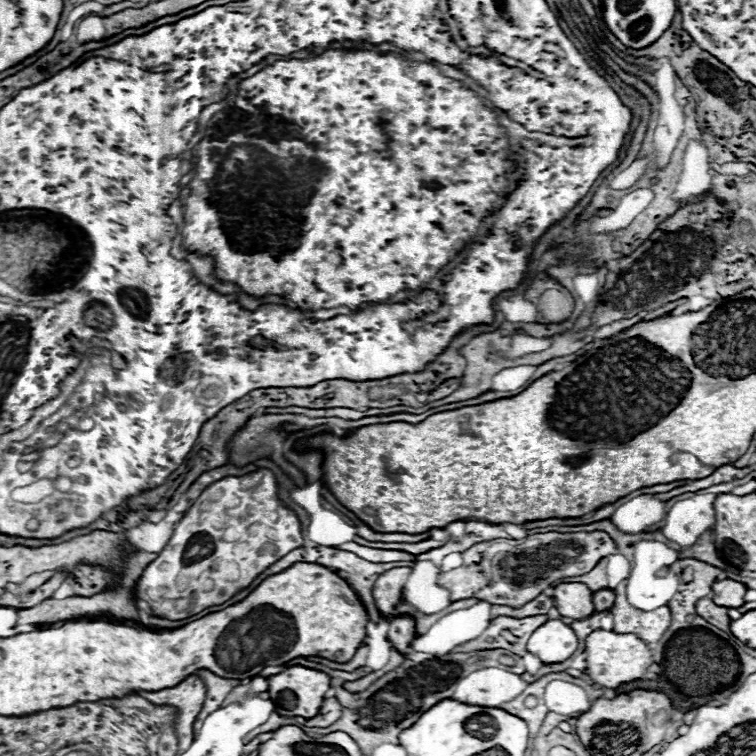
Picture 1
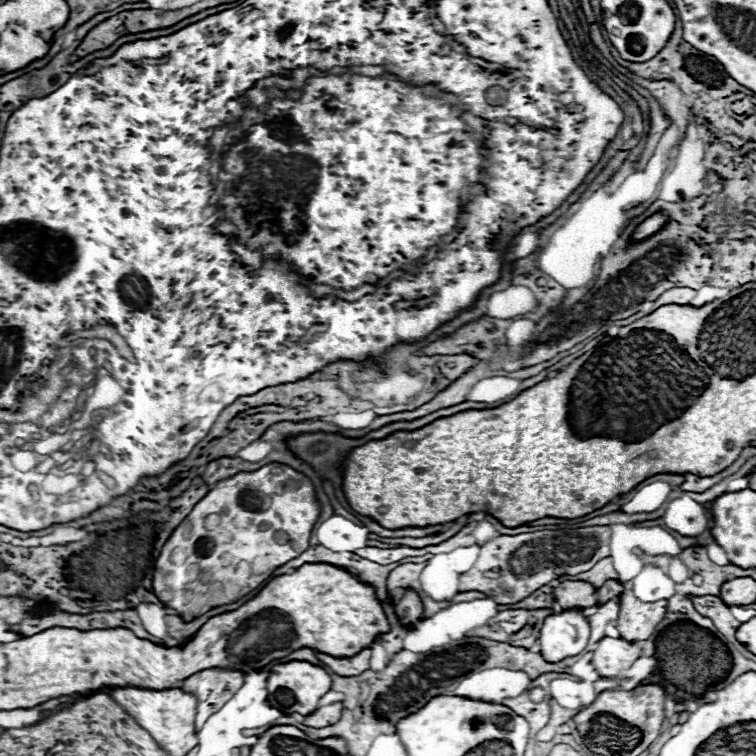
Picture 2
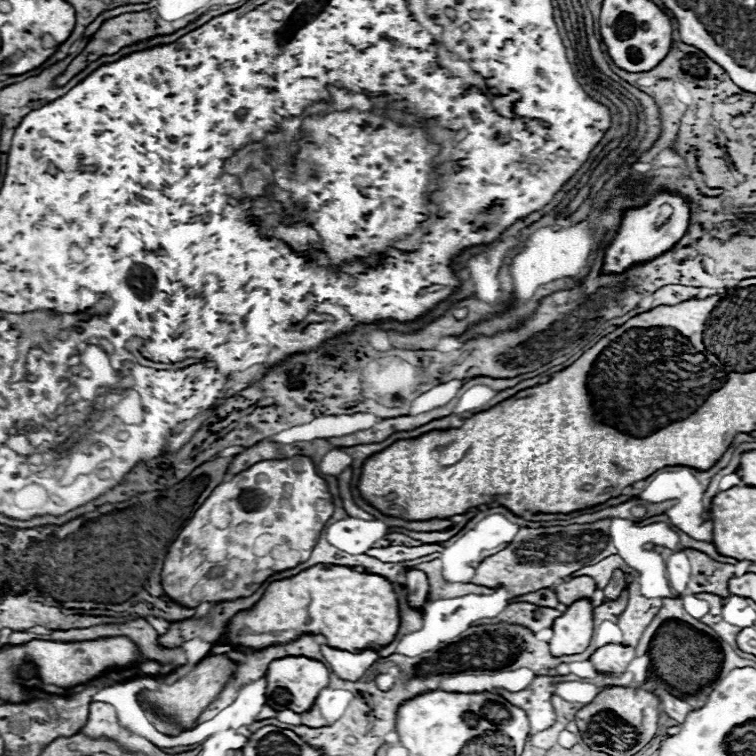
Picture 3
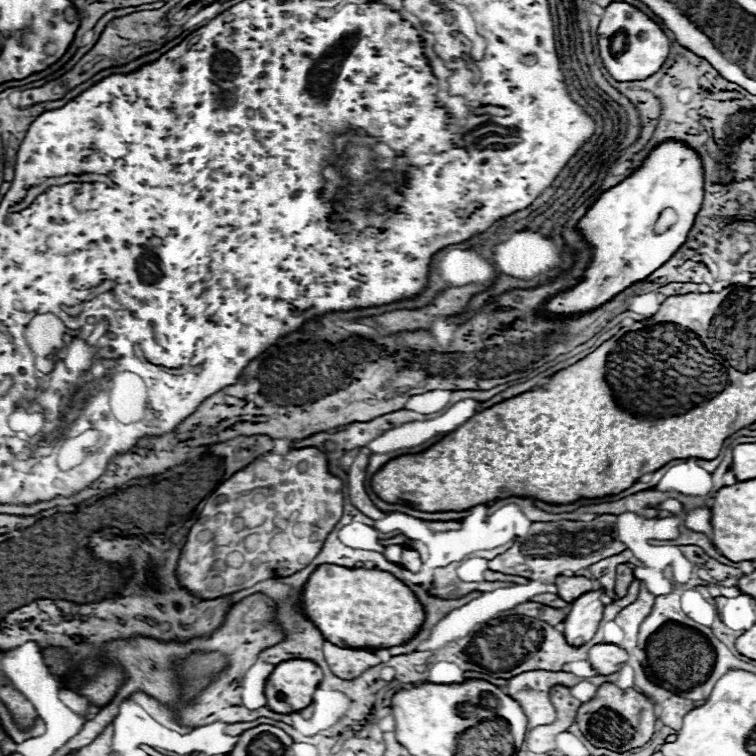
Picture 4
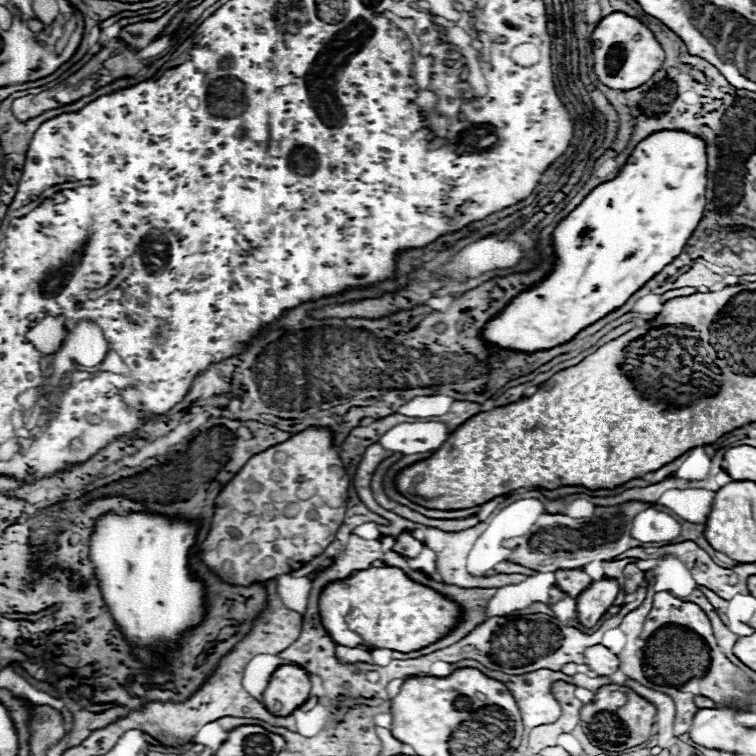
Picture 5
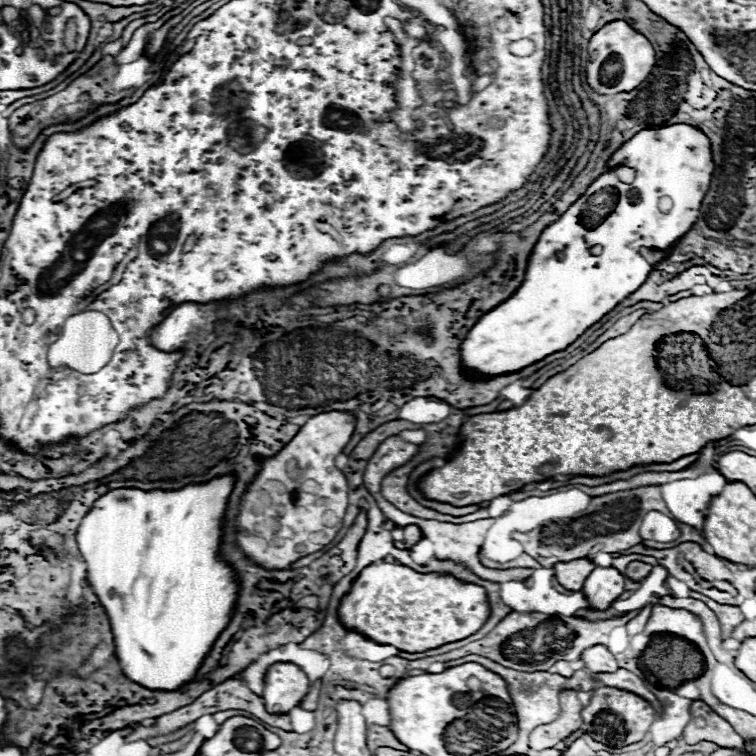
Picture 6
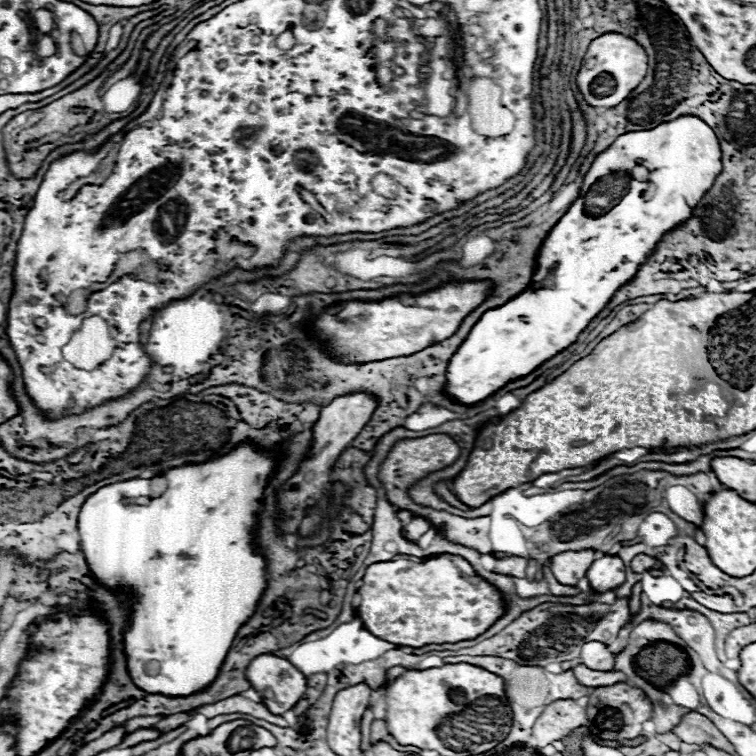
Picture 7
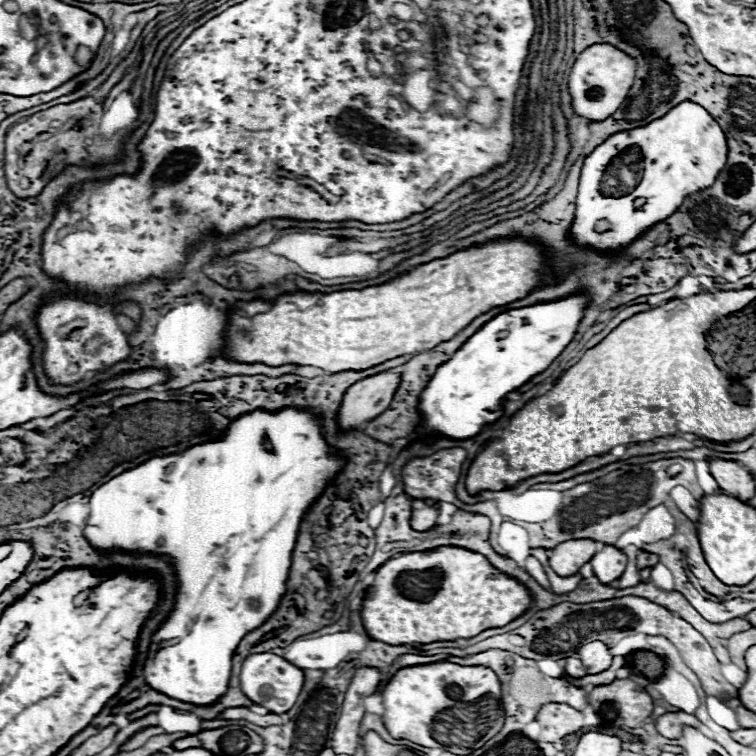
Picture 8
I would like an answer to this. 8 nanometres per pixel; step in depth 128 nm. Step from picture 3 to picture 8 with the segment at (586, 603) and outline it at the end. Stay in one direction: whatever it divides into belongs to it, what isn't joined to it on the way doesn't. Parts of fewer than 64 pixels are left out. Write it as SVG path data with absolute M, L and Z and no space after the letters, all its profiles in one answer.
M606 544L600 552L596 552L592 556L590 564L592 564L594 574L600 578L600 582L610 584L612 580L622 576L624 568L626 568L626 554L620 548Z

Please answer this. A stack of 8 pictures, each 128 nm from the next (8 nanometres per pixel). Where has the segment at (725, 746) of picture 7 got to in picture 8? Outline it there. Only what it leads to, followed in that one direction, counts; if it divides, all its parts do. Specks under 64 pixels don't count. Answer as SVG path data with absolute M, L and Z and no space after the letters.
M666 712L662 716L658 716L654 720L654 726L658 730L658 734L666 736L666 738L680 738L682 736L682 726L694 726L698 730L702 730L702 722L698 718L694 718L692 714L686 712Z

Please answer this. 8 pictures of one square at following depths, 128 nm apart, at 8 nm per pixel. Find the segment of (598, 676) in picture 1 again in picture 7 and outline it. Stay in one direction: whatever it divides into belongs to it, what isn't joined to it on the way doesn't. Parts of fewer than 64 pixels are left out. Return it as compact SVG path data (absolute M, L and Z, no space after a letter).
M586 642L580 650L580 660L584 666L588 666L590 670L600 670L600 672L606 672L606 670L612 670L614 668L614 656L612 652L608 650L606 644L602 642Z

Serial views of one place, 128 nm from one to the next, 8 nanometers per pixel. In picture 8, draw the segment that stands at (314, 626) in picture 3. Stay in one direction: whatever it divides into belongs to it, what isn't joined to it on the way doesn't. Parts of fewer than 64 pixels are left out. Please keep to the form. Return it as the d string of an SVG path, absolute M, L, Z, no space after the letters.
M432 548L430 552L406 552L402 556L390 558L374 574L374 584L368 588L368 594L362 602L362 624L366 632L384 644L430 644L442 640L472 638L488 628L506 626L510 620L522 616L532 604L528 588L498 572L482 554L470 552L468 548Z

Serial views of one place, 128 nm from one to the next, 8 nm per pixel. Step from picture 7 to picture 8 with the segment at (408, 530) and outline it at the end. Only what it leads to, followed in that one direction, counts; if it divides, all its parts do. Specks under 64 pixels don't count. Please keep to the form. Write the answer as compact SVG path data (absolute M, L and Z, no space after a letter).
M424 506L424 508L420 508L420 510L416 510L414 514L412 514L412 528L414 530L428 530L430 526L434 526L436 524L436 508L438 506Z

